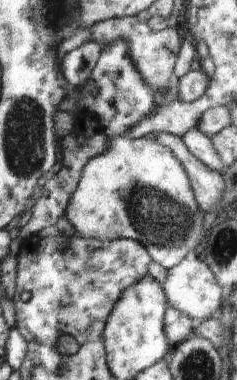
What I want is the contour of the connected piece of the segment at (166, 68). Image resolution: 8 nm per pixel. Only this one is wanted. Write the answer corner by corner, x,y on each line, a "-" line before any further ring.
136,16
124,18
111,18
97,22
90,28
78,28
74,34
56,46
58,58
66,56
68,52
76,50
84,42
98,42
102,48
108,44
124,44
128,48
130,60
134,62
134,68
138,70
138,76
154,89
154,92
165,93
175,85
173,74
174,63
178,58
178,52
184,40
180,39
175,27
167,27
159,32
150,29
146,22
138,21

